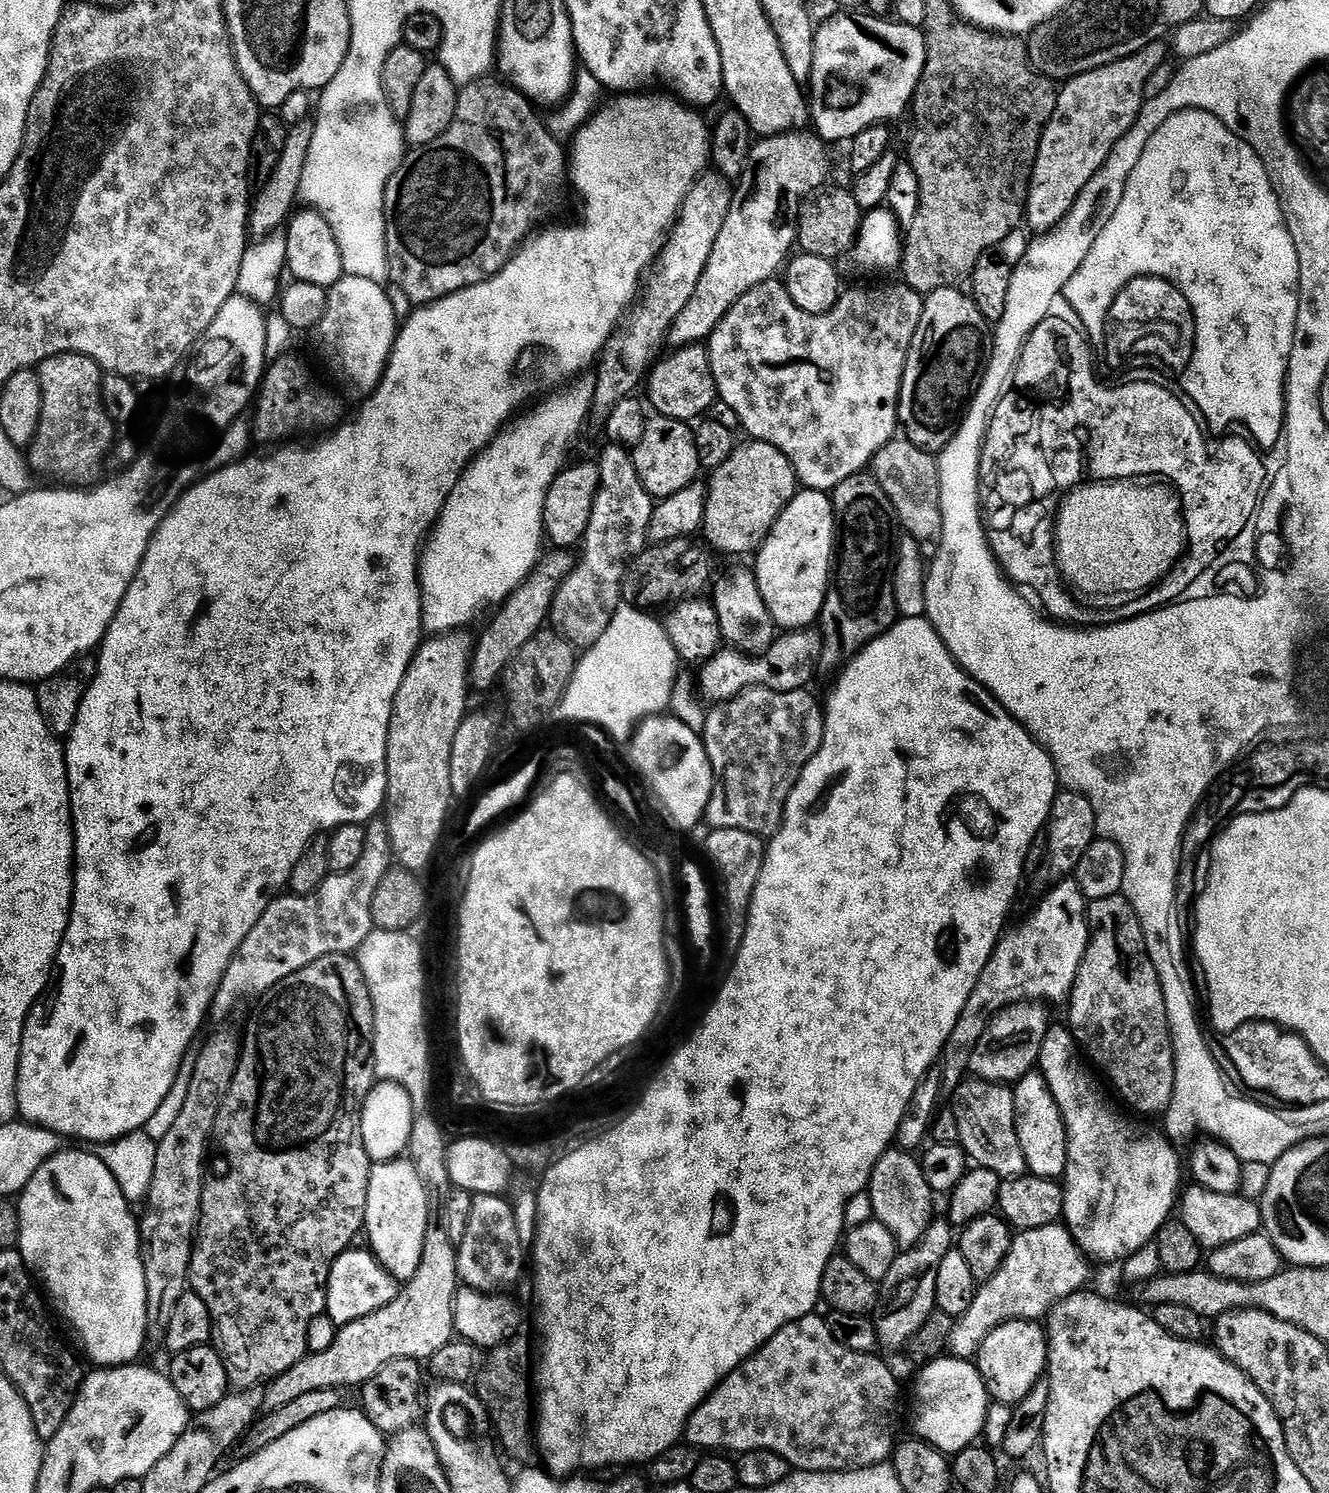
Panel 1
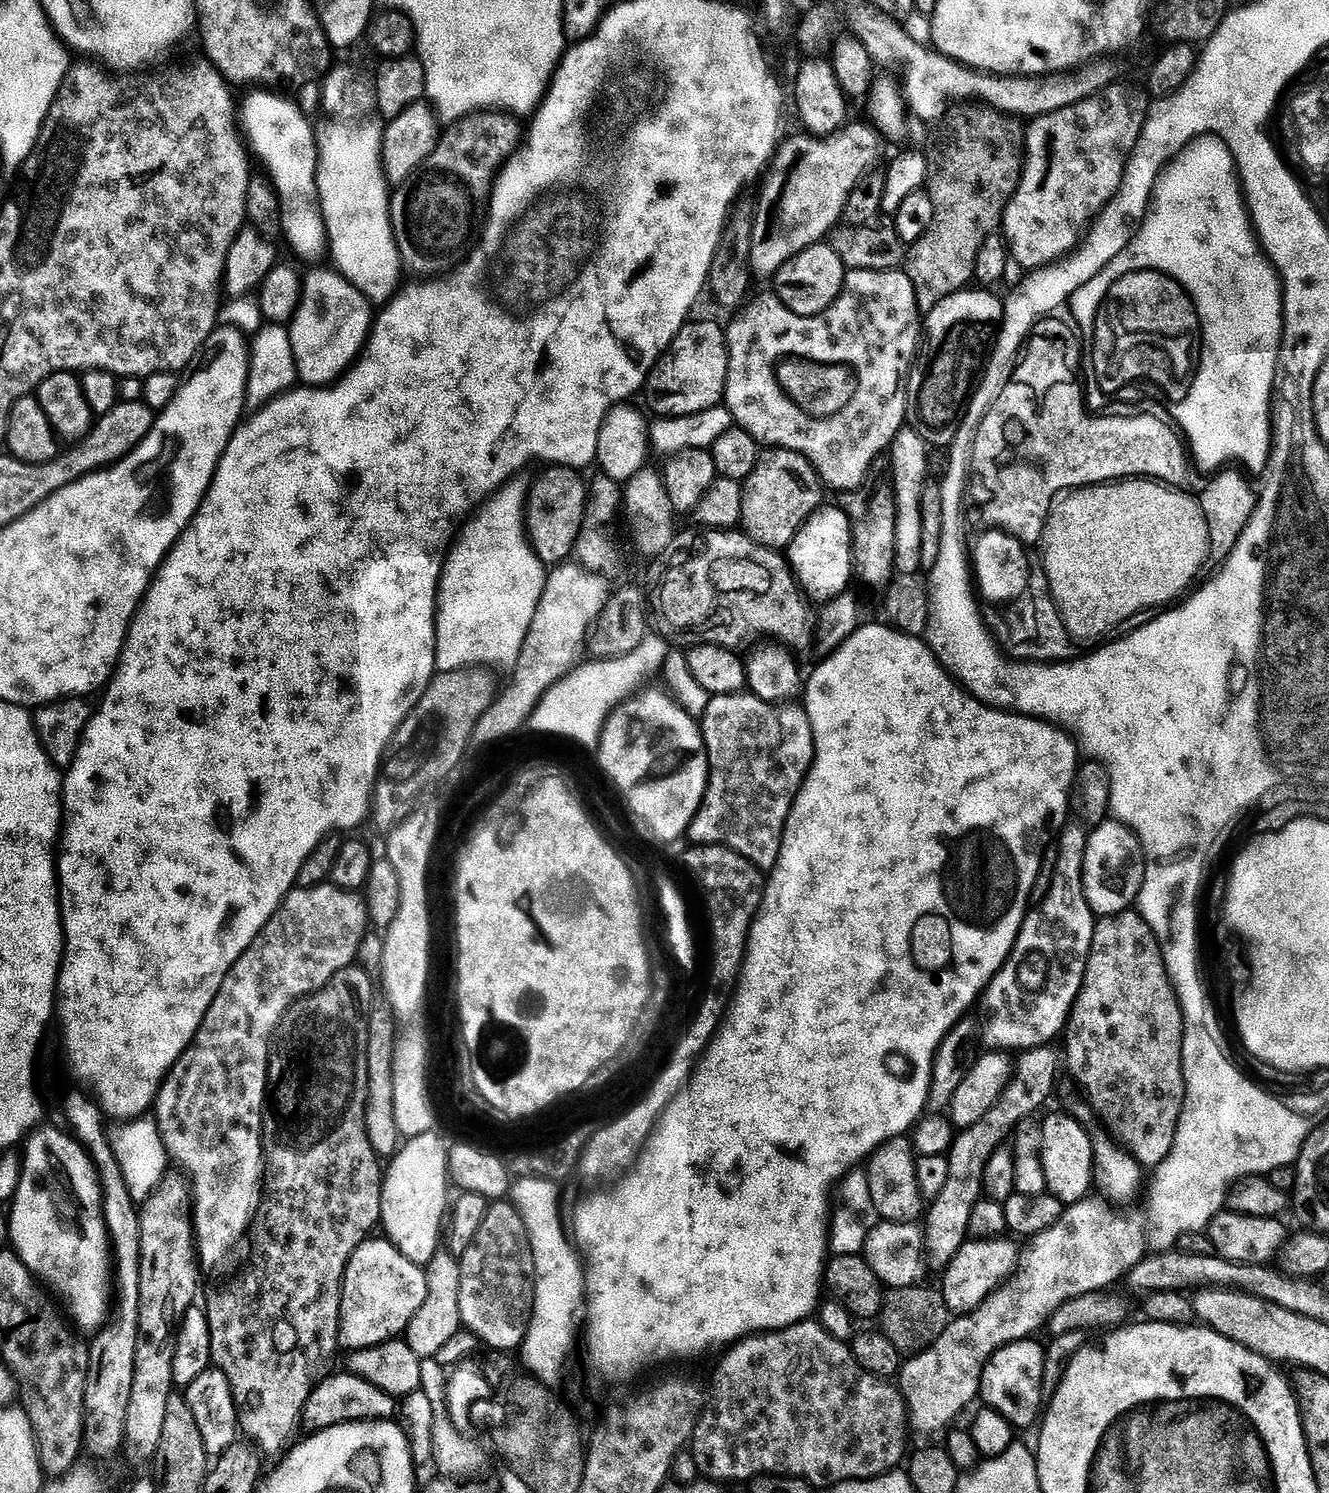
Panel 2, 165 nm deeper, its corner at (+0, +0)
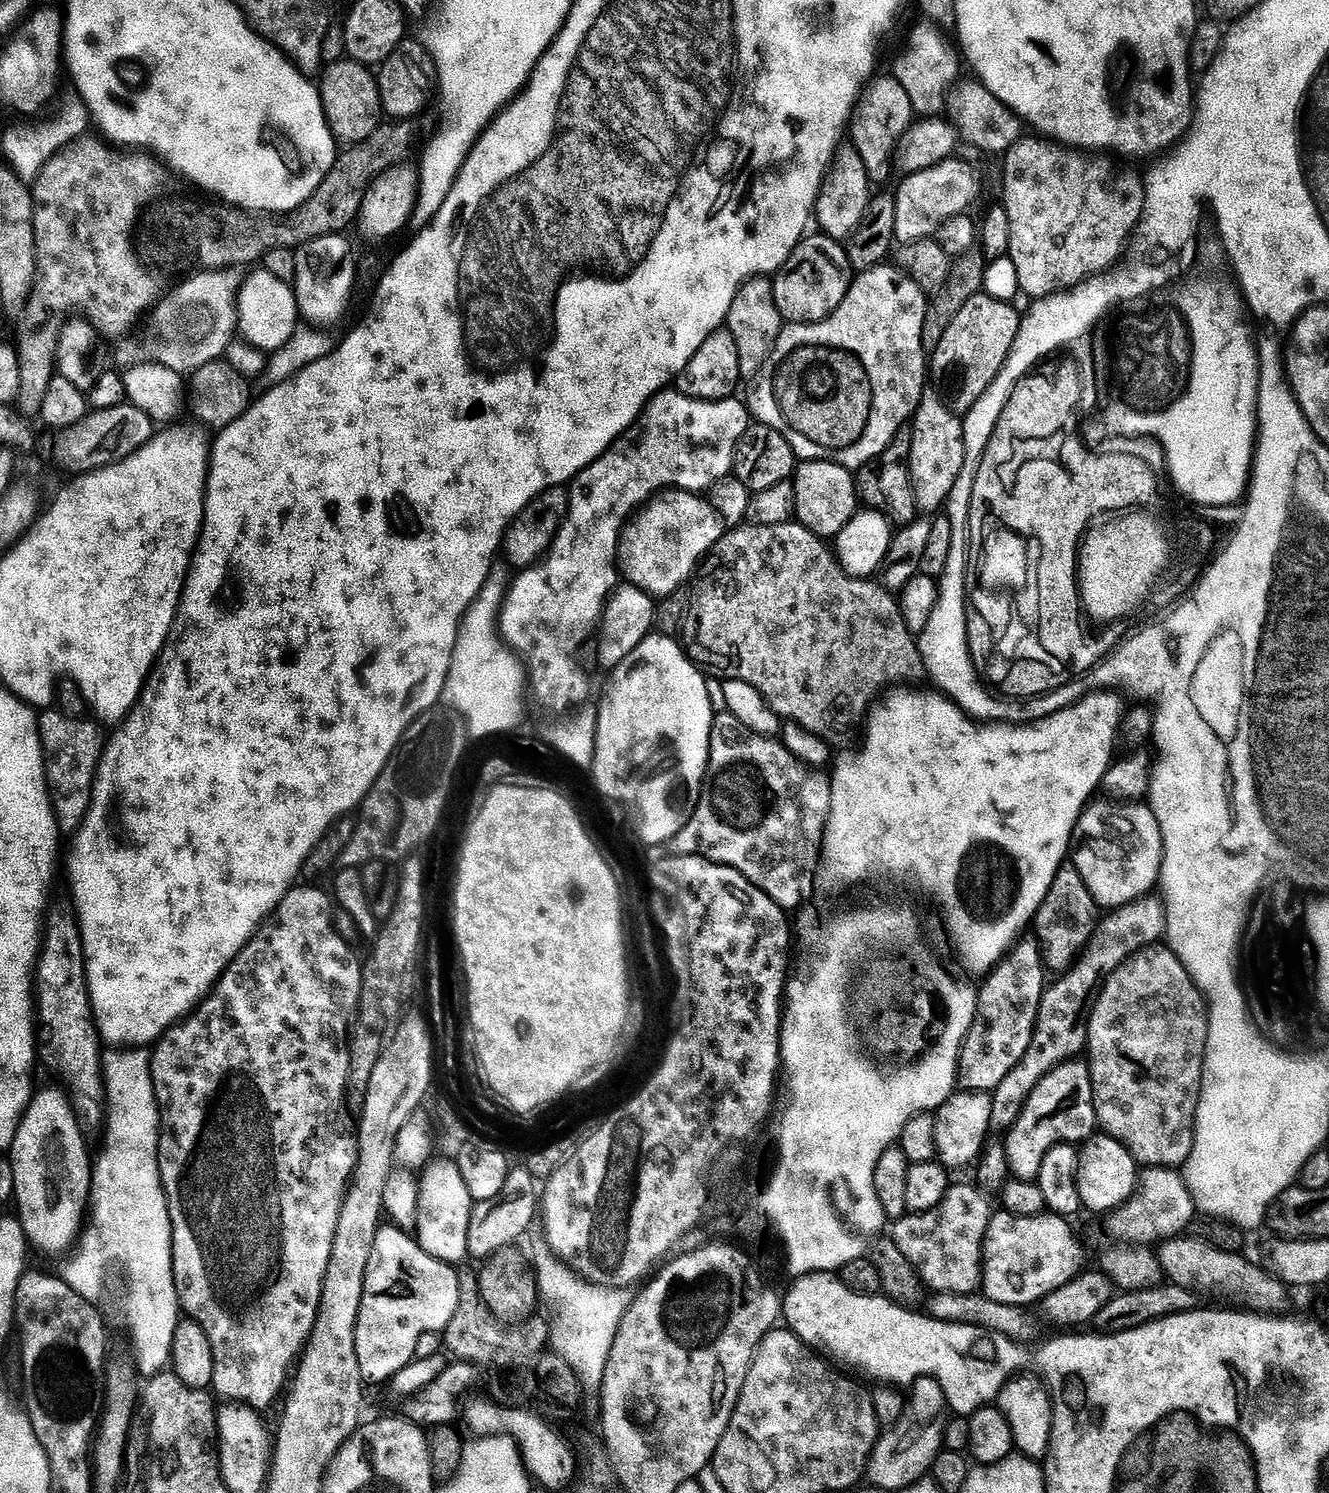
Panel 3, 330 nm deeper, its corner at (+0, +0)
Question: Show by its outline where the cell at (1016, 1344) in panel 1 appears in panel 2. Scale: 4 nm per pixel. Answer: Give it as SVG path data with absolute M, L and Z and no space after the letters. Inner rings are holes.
M1035 1339L1015 1340L1012 1344L1002 1346L984 1367L980 1379L979 1399L987 1407L1002 1414L1006 1422L1012 1424L1013 1429L1028 1428L1041 1419L1042 1409L1046 1404L1046 1393L1042 1374L1044 1373L1045 1345L1035 1344Z

